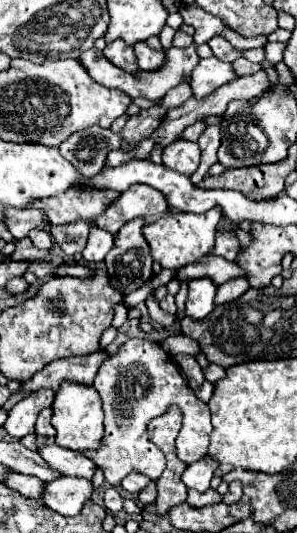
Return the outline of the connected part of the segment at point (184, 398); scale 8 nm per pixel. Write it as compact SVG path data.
M129 338L107 358L107 362L103 362L93 388L99 392L103 402L105 436L99 450L87 452L87 456L103 468L105 480L111 486L119 486L119 482L131 472L159 480L159 474L166 467L165 455L149 440L147 422L161 416L171 404L177 404L183 410L183 428L177 436L177 458L185 464L193 464L207 454L213 430L209 406L187 386L173 358L159 346L159 342L149 338Z

